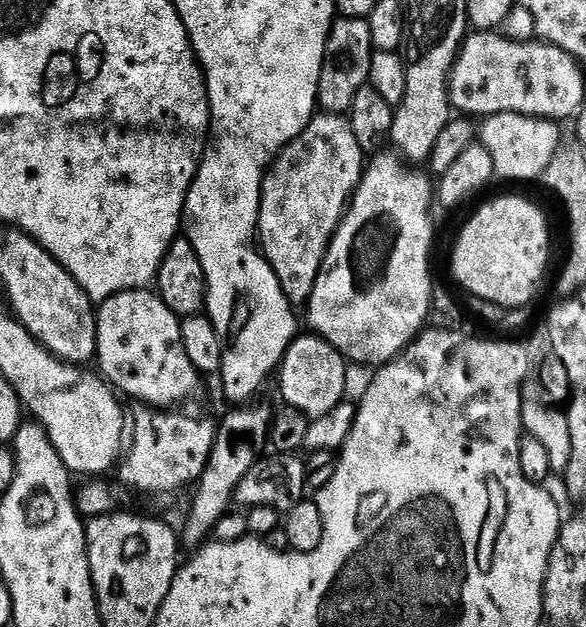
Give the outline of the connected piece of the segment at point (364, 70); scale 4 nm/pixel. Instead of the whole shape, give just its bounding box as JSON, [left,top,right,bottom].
[316,17,374,115]

